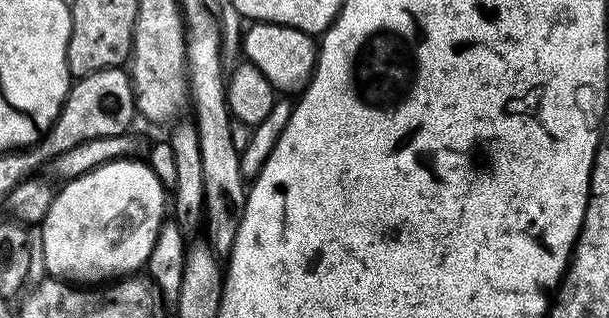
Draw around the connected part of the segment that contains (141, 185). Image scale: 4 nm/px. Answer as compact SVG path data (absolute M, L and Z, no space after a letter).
M146 160L105 163L66 182L51 198L43 229L43 261L52 278L103 283L142 270L163 226L165 186Z

